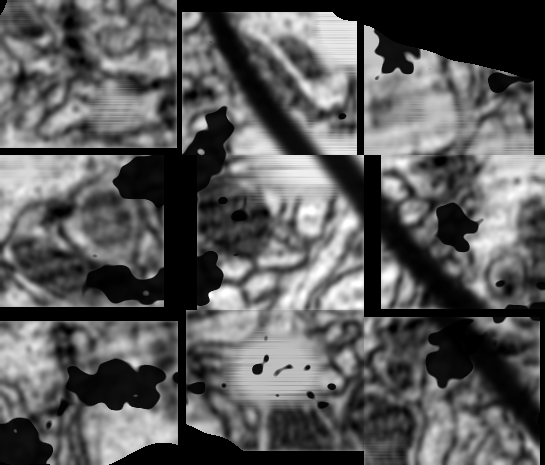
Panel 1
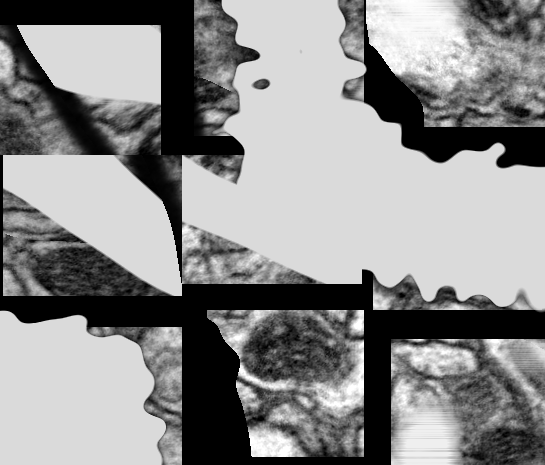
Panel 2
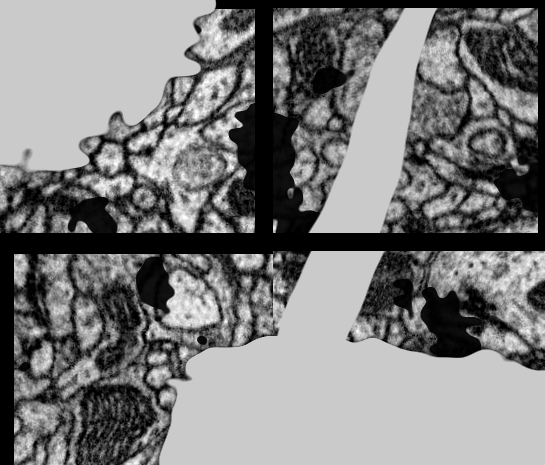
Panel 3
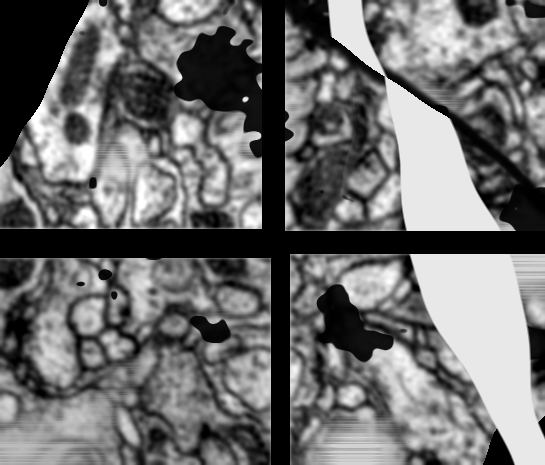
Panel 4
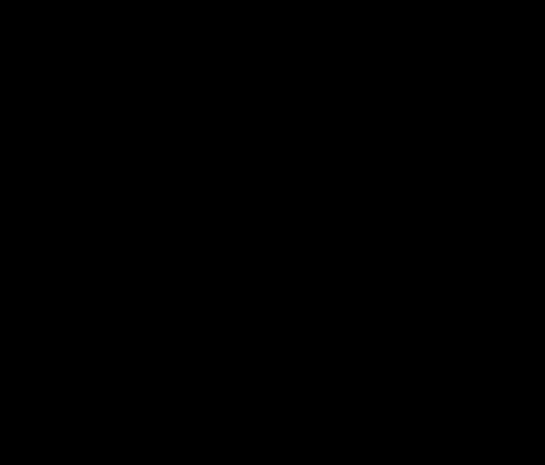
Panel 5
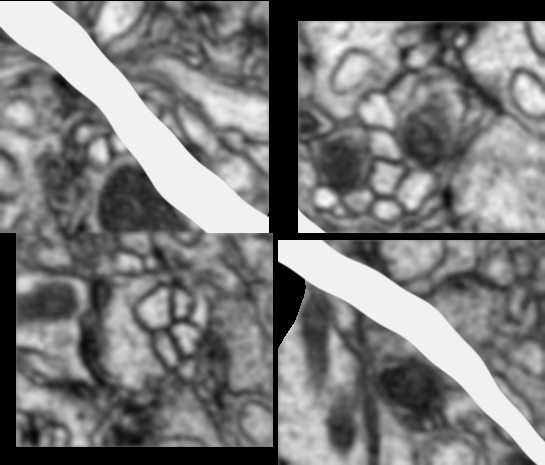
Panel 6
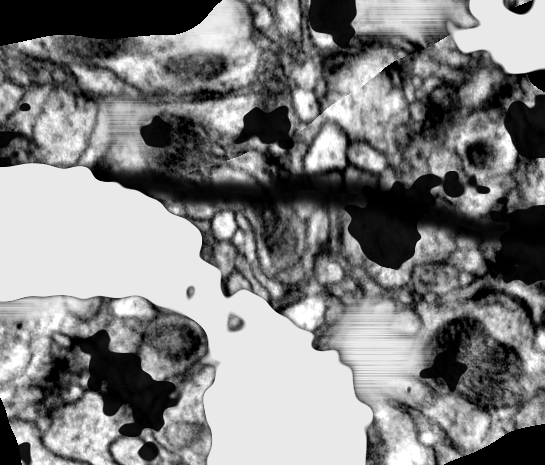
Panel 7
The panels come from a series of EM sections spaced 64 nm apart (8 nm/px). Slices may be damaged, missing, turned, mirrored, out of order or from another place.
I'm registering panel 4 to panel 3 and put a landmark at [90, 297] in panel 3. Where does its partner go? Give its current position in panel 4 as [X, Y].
[208, 452]

